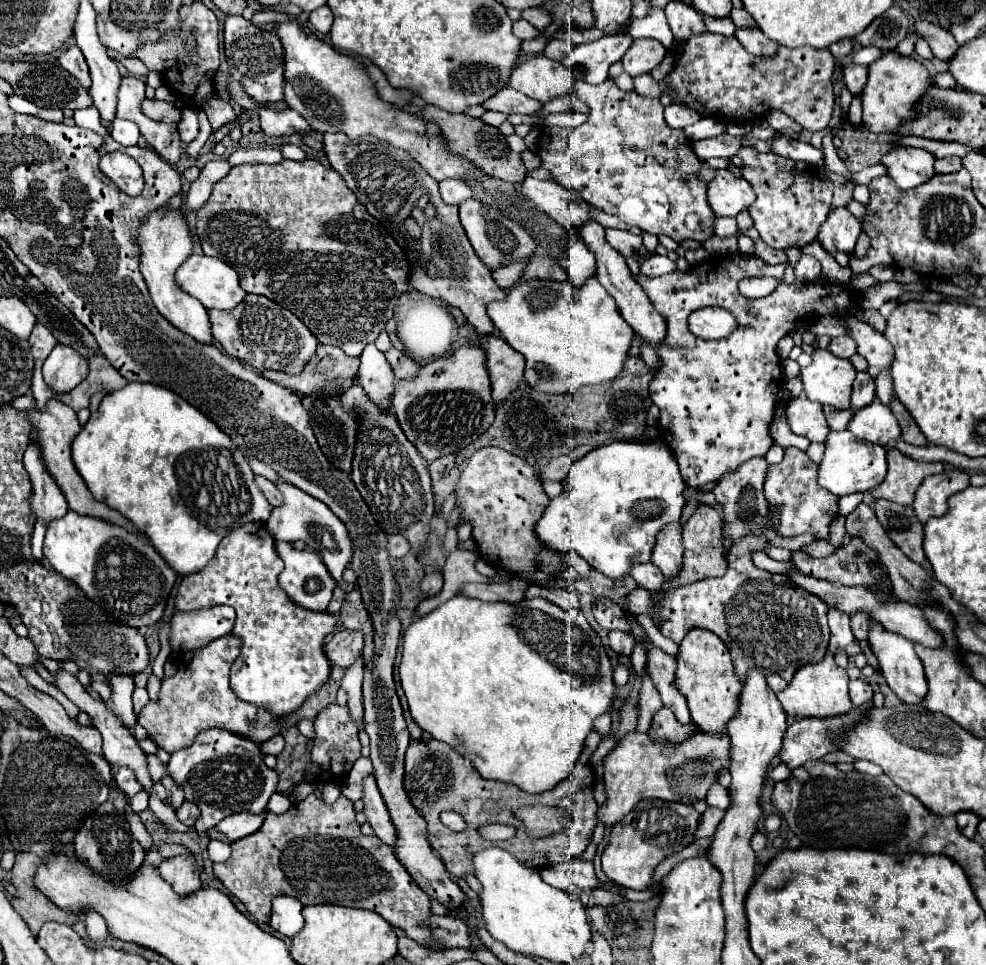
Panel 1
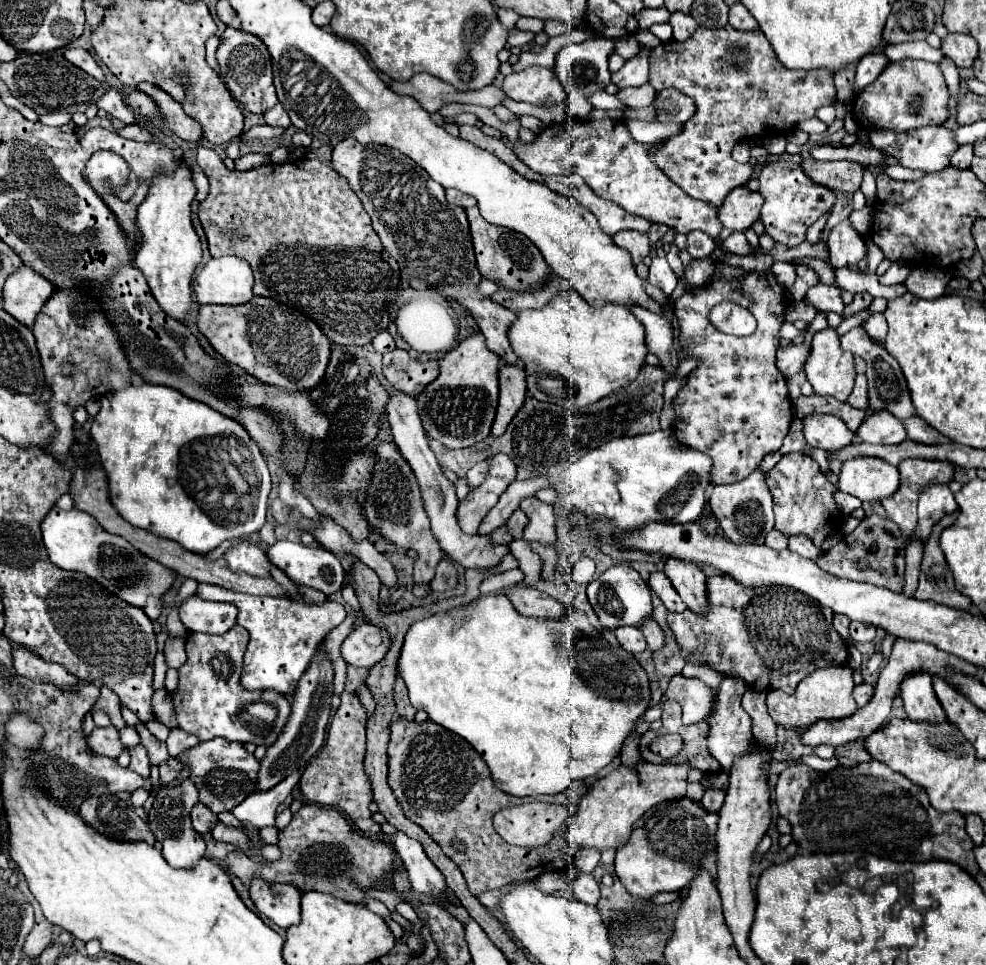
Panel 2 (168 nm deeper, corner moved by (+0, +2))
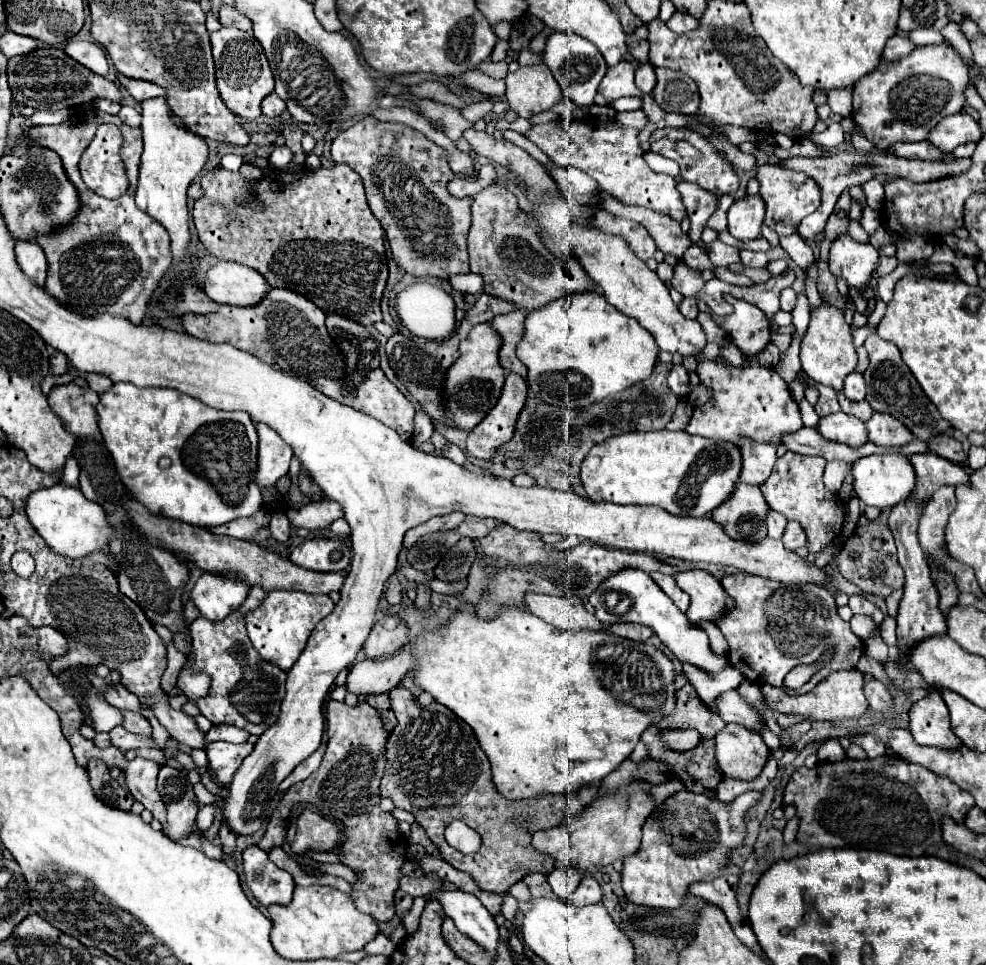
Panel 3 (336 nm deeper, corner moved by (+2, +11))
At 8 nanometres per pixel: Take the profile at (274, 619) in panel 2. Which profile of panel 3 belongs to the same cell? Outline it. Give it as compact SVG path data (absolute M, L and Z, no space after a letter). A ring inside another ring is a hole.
M269 592L267 598L255 612L247 614L247 632L261 654L263 660L277 664L283 670L289 670L301 652L305 650L311 630L321 622L329 612L333 612L335 602L325 594L305 594L305 592Z

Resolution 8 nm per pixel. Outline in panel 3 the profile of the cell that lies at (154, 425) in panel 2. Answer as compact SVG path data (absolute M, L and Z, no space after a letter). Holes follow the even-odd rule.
M129 382L113 384L109 392L101 394L95 410L105 446L115 460L121 482L135 500L153 514L175 518L191 526L211 528L241 516L253 516L261 508L261 490L251 474L257 462L257 432L247 412L215 410L173 388L139 388ZM163 456L171 458L169 468L159 468Z

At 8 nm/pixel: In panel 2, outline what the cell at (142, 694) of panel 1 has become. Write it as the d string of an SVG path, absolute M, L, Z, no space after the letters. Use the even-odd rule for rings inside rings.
M150 721L145 723L148 730L159 740L165 741L169 736L170 729L158 721Z

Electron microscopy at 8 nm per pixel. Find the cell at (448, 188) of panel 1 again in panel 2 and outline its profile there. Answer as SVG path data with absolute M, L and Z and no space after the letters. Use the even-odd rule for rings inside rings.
M447 189L447 201L453 203L453 205L459 205L459 207L463 207L463 209L477 205L475 197L471 197L471 195L467 195L467 193L461 193L461 191L455 191L455 189Z

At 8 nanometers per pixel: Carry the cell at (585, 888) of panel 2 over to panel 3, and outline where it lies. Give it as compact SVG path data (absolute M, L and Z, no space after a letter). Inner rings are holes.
M587 876L587 878L581 880L579 888L575 890L575 894L571 898L571 904L575 904L575 908L583 908L583 906L601 902L601 898L603 898L603 894L601 894L599 882L593 876Z

